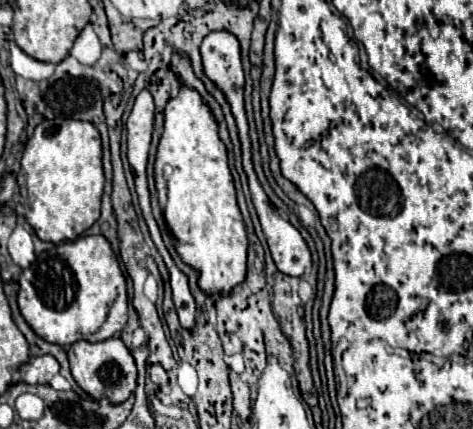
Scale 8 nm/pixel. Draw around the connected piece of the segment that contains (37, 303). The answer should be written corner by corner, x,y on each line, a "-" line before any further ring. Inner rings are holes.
82,236
80,240
52,246
50,250
42,252
30,268
22,272
18,284
20,284
20,292
18,292
20,312
28,322
28,326
46,342
60,346
70,346
78,340
102,342
106,338
116,336
126,326
128,320
126,280
104,236

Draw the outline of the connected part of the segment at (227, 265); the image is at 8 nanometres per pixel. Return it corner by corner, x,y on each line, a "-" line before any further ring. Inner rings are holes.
180,86
180,94
172,98
164,112
164,132
156,154
156,190
162,214
170,228
174,246
184,264
198,272
198,286
208,296
228,296
234,286
246,278
246,228
236,204
234,180
226,160
226,148
218,138
218,124
200,94
192,88
-
164,166
172,166
172,174
164,176

